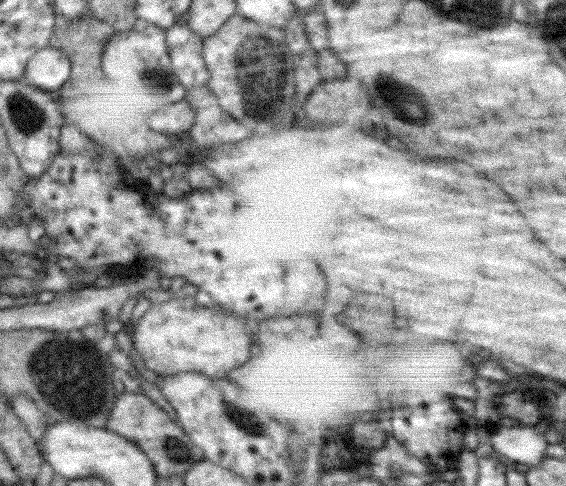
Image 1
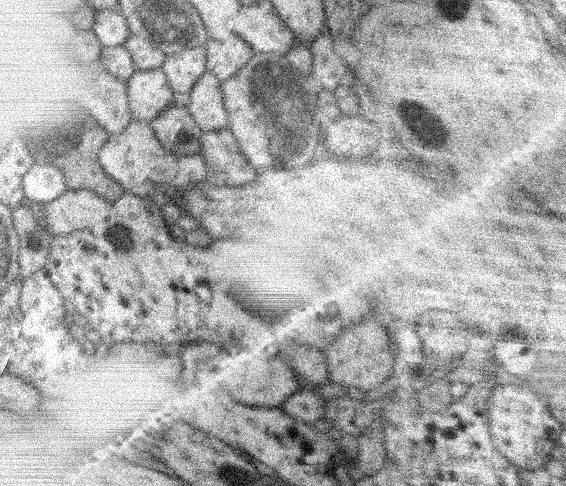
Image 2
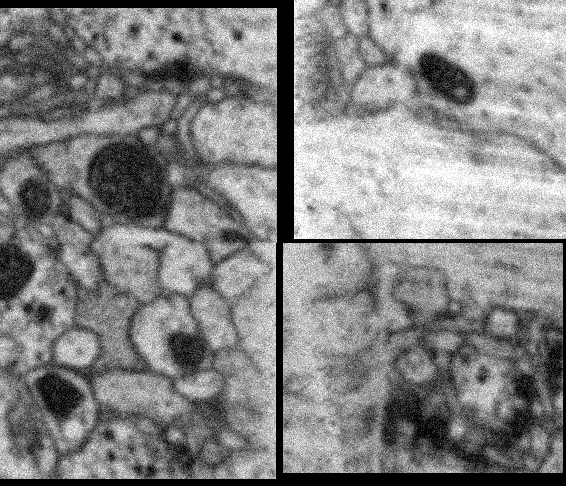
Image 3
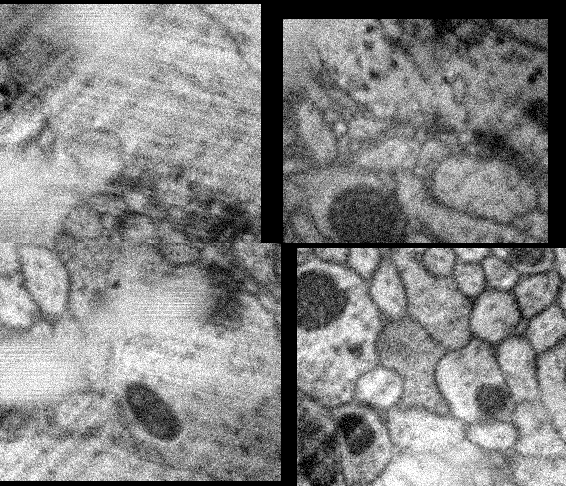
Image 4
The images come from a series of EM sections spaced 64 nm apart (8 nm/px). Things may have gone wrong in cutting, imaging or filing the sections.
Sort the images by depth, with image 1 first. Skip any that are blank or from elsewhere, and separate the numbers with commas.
1, 3, 4, 2

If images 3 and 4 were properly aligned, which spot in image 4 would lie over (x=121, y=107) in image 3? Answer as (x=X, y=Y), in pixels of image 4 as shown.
(x=369, y=148)

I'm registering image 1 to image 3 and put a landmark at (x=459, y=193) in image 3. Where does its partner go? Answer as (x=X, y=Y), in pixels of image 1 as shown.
(x=400, y=213)

